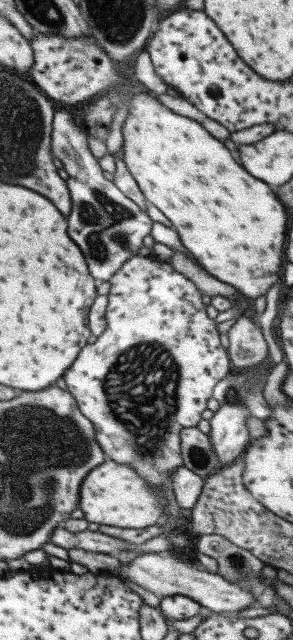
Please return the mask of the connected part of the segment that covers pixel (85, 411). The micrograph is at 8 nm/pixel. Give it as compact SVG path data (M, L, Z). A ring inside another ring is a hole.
M132 256L110 276L110 280L107 282L110 285L110 290L105 295L108 304L106 306L106 314L104 314L104 332L92 344L84 346L78 352L76 360L66 368L66 372L63 372L62 379L64 380L66 391L74 397L79 411L88 420L92 420L94 432L96 432L96 442L100 444L104 454L110 460L118 462L118 464L130 464L132 468L136 468L136 474L141 476L149 484L149 487L153 488L153 491L157 492L163 506L163 516L166 518L169 516L169 513L167 512L164 488L160 484L166 484L166 480L169 483L169 474L173 473L174 469L183 466L178 436L180 428L196 427L196 424L200 422L200 413L206 410L206 400L211 397L214 386L229 375L230 361L227 350L218 341L219 332L216 330L216 324L206 315L205 306L200 299L201 293L196 290L196 286L190 280L186 280L184 276L174 272L168 263L165 264L151 256Z

